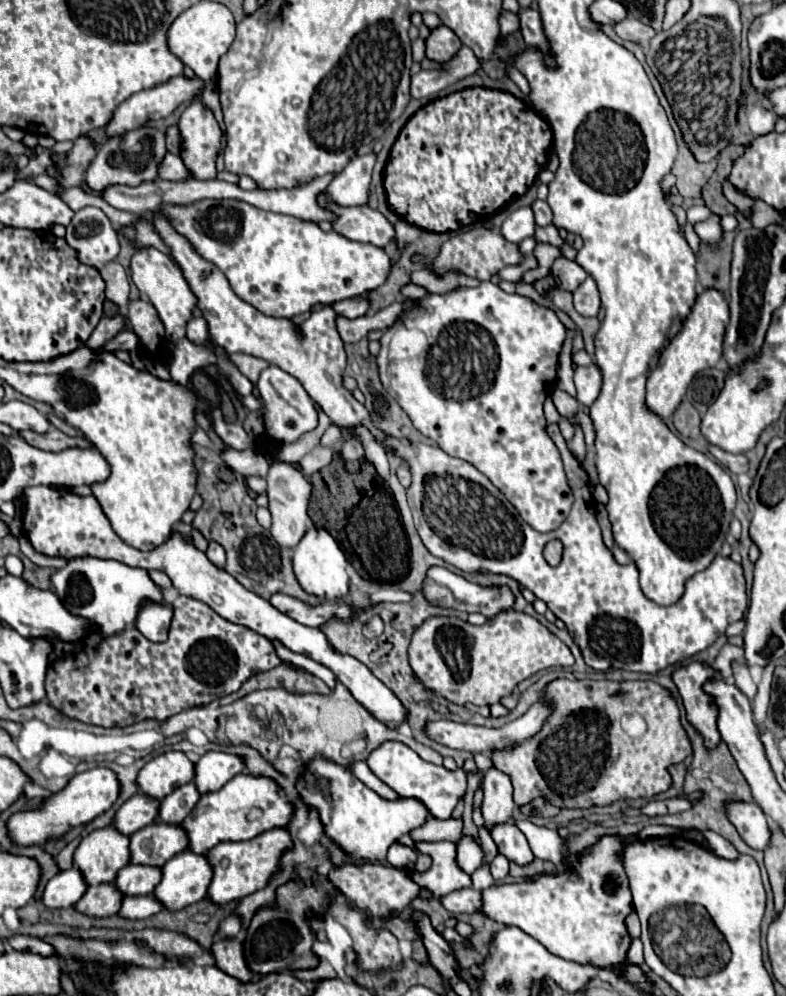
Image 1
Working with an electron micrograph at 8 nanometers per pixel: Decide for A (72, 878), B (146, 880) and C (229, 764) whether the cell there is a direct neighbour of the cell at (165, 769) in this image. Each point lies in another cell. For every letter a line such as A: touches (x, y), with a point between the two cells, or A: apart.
A: apart
B: apart
C: touches (193, 770)

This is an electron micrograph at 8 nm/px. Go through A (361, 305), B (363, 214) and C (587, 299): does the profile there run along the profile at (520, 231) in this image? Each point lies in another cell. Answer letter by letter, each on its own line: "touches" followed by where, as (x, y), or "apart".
A: apart
B: apart
C: apart

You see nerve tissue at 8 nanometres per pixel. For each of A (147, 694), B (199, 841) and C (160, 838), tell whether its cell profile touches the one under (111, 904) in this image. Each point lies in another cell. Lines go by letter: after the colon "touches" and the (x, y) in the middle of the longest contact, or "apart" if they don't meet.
A: apart
B: apart
C: apart

